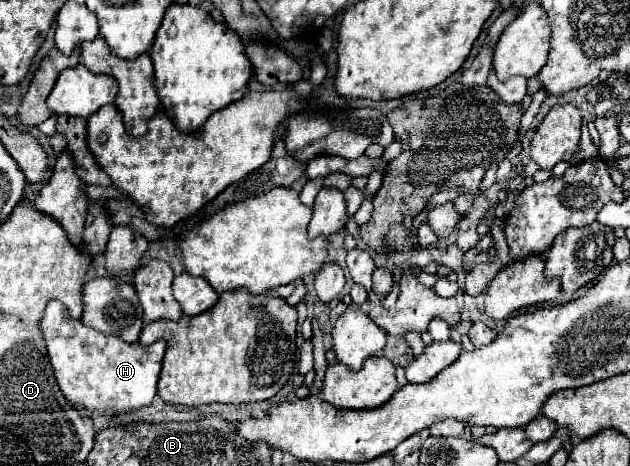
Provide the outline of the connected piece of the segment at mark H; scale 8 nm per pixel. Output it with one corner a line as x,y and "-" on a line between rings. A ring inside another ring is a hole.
56,299
48,303
42,317
42,331
56,381
70,403
84,405
90,415
94,413
128,413
138,407
150,405
156,395
156,381
166,351
166,341
152,345
126,343
116,335
102,335
84,327
80,319
72,319

